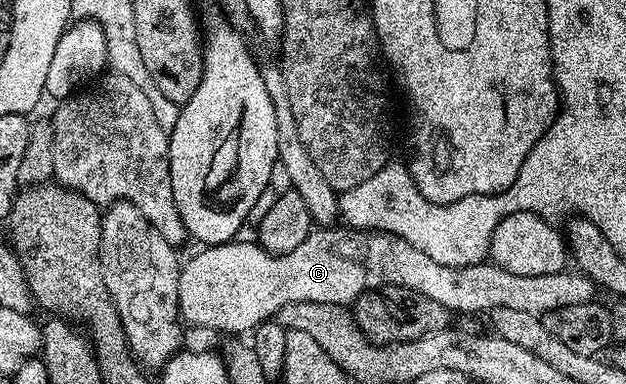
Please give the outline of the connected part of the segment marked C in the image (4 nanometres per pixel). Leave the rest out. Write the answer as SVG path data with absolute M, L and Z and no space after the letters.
M314 228L307 240L283 256L269 254L256 241L241 242L234 240L218 246L198 249L198 254L182 265L179 276L179 318L182 323L202 326L205 330L222 330L225 336L245 336L253 331L260 322L268 322L285 304L295 301L319 301L348 307L356 302L363 292L380 290L382 286L402 286L411 288L411 292L423 292L430 300L443 304L450 312L458 310L461 314L477 314L480 310L492 312L493 309L516 308L519 312L531 312L535 315L555 312L555 308L567 308L570 304L587 304L598 297L599 288L593 281L580 272L563 269L550 275L515 276L503 268L488 261L477 266L448 266L431 260L419 248L411 248L407 240L394 234L382 234L376 230L357 230L354 228Z

